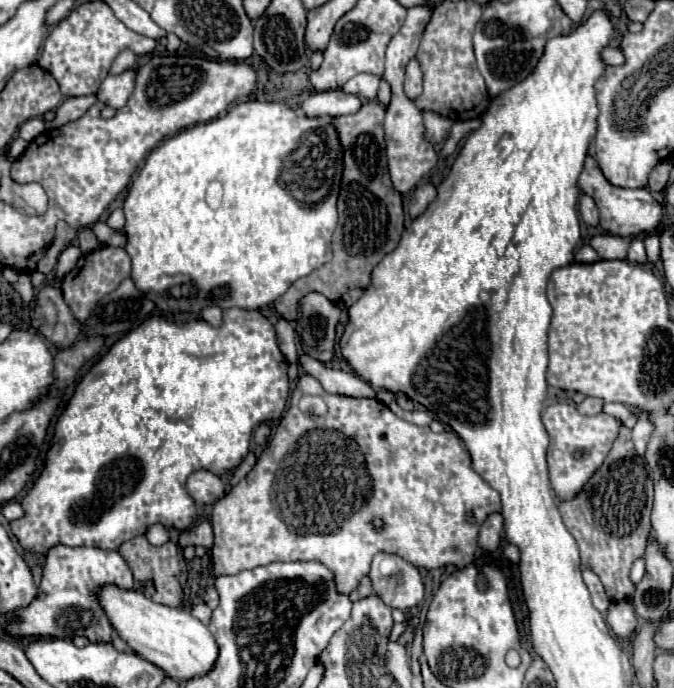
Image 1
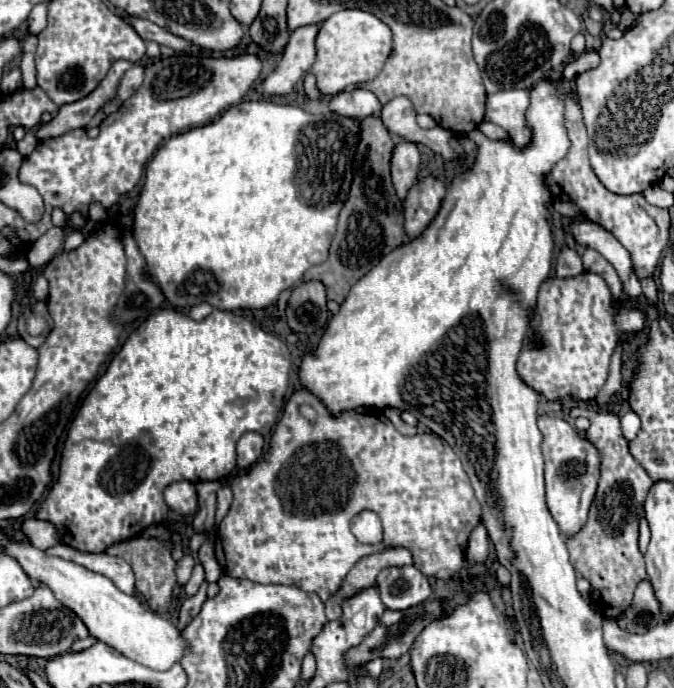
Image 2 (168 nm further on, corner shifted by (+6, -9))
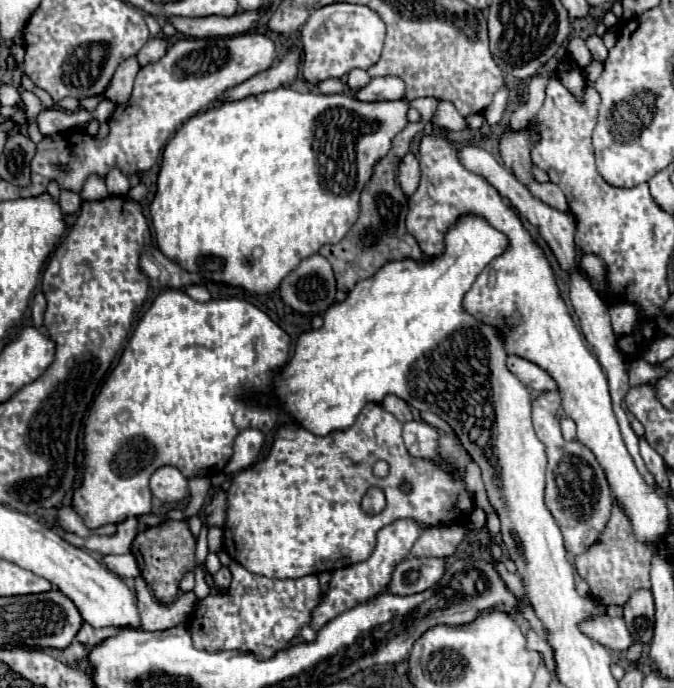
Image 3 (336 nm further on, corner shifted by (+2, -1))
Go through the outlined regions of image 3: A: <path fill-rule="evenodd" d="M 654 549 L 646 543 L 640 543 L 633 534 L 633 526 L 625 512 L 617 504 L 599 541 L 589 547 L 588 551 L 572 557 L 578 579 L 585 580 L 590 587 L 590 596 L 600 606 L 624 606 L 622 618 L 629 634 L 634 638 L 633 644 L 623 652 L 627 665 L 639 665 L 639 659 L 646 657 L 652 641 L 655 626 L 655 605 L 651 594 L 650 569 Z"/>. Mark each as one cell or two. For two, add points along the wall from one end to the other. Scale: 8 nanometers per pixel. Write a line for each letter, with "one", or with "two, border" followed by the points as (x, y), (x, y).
A: two, border (649, 590), (647, 588), (635, 590), (626, 600), (625, 606)

